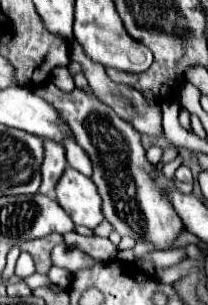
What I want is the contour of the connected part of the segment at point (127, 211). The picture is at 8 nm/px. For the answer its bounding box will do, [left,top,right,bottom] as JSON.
[36,83,184,251]

